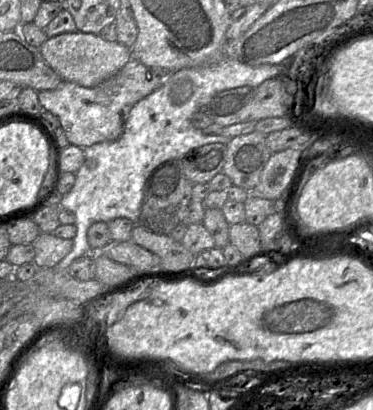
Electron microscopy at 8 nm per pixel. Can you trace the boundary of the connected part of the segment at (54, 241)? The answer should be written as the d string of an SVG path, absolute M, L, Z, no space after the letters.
M41 233L33 242L33 263L38 269L54 268L73 248L73 240L62 239L50 233Z

